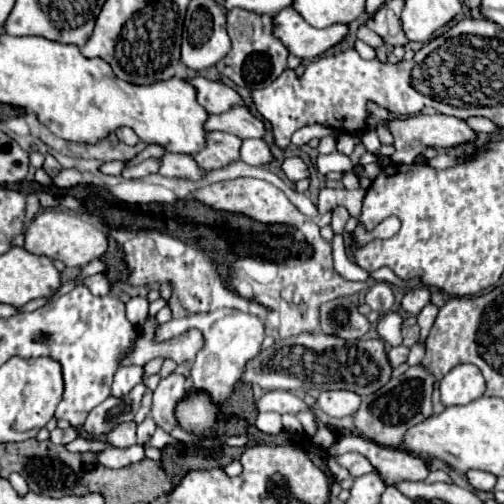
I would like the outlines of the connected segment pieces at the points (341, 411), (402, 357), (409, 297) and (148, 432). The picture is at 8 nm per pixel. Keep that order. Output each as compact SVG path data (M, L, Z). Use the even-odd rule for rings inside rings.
M323 391L317 405L331 417L347 417L359 409L361 397L351 391Z
M399 345L399 347L393 347L393 349L389 351L389 361L391 361L393 367L399 367L401 363L407 361L407 355L409 355L409 347Z
M415 287L415 289L411 289L411 291L405 293L401 305L403 305L403 309L405 309L407 313L417 315L417 313L429 303L429 295L431 295L429 287Z
M147 417L147 419L137 427L137 443L139 443L139 445L145 445L145 443L151 439L153 433L155 433L155 421L153 421L151 417Z

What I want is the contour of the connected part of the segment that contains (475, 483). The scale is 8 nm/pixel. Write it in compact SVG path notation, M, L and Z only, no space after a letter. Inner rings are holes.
M467 471L467 481L469 485L475 489L475 491L493 491L495 483L497 483L497 477L491 475L491 473L485 473L485 471Z

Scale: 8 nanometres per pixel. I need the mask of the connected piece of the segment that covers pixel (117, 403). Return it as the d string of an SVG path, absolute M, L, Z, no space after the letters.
M137 385L131 389L129 395L121 397L121 399L115 399L115 397L105 399L101 405L97 405L89 413L87 421L83 423L83 431L91 439L107 437L107 433L111 429L115 429L115 425L131 421L135 417L143 393L145 393L145 385Z

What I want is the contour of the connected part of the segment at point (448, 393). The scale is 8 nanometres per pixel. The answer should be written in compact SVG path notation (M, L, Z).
M471 363L457 365L439 383L443 405L467 405L485 393L485 379Z

